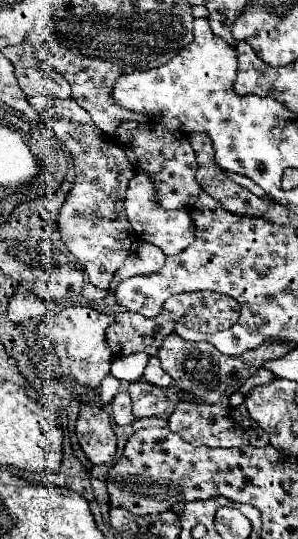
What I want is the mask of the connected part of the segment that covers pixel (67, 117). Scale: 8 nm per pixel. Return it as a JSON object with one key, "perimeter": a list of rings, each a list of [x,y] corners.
{"perimeter":[[[40,95],[28,99],[28,103],[38,111],[44,124],[50,125],[55,135],[58,133],[60,140],[74,157],[76,181],[60,209],[60,235],[68,251],[84,265],[90,283],[98,289],[108,289],[116,267],[124,263],[124,257],[128,257],[130,247],[136,241],[136,235],[132,233],[128,217],[124,213],[128,181],[134,175],[132,163],[128,161],[120,145],[116,145],[116,139],[106,137],[94,124],[92,117],[74,99]]]}

